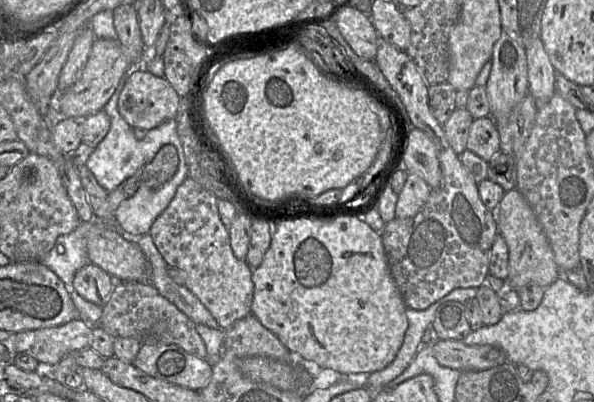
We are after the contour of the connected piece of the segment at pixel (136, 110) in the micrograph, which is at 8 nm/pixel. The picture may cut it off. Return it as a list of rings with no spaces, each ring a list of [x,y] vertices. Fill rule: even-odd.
[[[135,66],[127,74],[128,80],[120,94],[118,110],[130,126],[151,130],[176,117],[180,96],[165,77],[157,77],[143,66]]]

